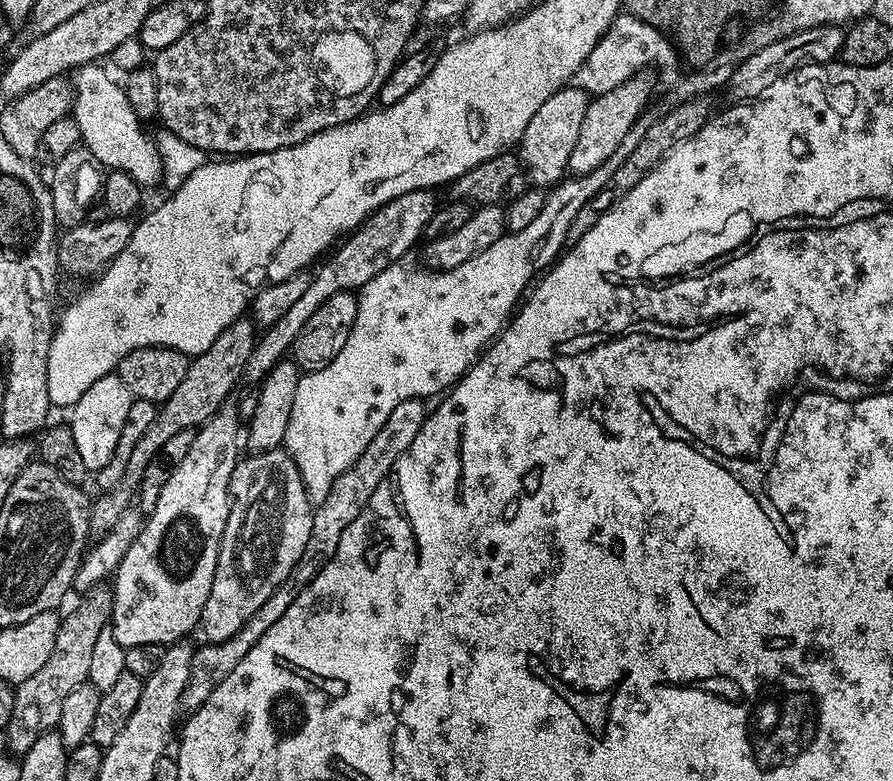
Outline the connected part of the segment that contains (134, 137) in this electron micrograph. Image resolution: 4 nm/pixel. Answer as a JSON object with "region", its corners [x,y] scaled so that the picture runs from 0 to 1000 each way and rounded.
{"region":[[[111,81],[92,82],[80,93],[83,114],[80,147],[87,156],[93,188],[101,191],[105,202],[118,216],[140,220],[159,238],[178,237],[181,230],[179,198],[174,178],[161,170],[162,161],[143,133],[140,114],[125,104],[125,97]]]}

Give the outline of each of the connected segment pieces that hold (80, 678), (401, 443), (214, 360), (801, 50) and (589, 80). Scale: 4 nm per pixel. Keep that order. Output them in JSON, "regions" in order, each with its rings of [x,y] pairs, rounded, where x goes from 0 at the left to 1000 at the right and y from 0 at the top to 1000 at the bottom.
{"regions":[[[[121,750],[100,753],[93,759],[94,770],[85,778],[82,789],[73,787],[67,795],[65,817],[60,817],[60,837],[47,851],[47,858],[38,868],[17,877],[15,923],[24,927],[35,940],[44,940],[62,933],[67,924],[69,899],[90,876],[97,872],[101,863],[101,848],[110,812],[122,803],[125,791],[125,755]]],[[[470,510],[446,515],[446,520],[441,520],[440,528],[437,529],[437,535],[428,540],[428,551],[423,551],[423,556],[414,561],[414,571],[405,576],[402,586],[387,603],[378,607],[378,612],[370,622],[370,633],[365,633],[361,644],[353,647],[347,673],[349,688],[347,694],[343,694],[343,704],[338,704],[338,714],[334,714],[329,730],[325,730],[325,735],[310,750],[307,761],[302,761],[302,766],[298,766],[298,771],[289,776],[289,781],[284,781],[275,802],[271,802],[271,807],[262,812],[262,817],[253,817],[243,825],[230,823],[228,830],[218,831],[211,877],[202,895],[203,908],[207,913],[219,912],[228,903],[231,894],[235,894],[235,889],[251,872],[253,863],[258,863],[258,858],[262,858],[262,853],[267,853],[267,848],[271,848],[271,843],[280,837],[284,822],[289,822],[293,812],[298,812],[298,807],[302,807],[302,802],[307,802],[307,796],[311,796],[311,791],[316,791],[316,786],[325,781],[325,771],[329,771],[331,762],[365,726],[370,714],[374,714],[378,704],[378,694],[383,684],[387,684],[387,673],[392,673],[392,668],[401,663],[401,658],[414,643],[419,627],[423,627],[423,622],[434,609],[434,603],[441,597],[441,592],[446,592],[446,586],[455,583],[468,551],[473,551],[477,531],[475,517],[476,513]]],[[[281,408],[263,410],[258,417],[253,417],[253,423],[249,423],[249,428],[244,428],[244,433],[240,433],[240,443],[235,443],[235,448],[231,448],[212,465],[208,484],[204,484],[199,499],[195,499],[195,504],[190,504],[190,510],[184,513],[171,543],[147,577],[146,592],[141,595],[138,613],[140,621],[153,618],[155,611],[161,606],[166,593],[195,556],[209,548],[216,551],[223,548],[241,528],[245,528],[252,517],[256,516],[259,507],[255,506],[263,499],[264,490],[267,493],[270,490],[273,470],[284,448],[288,434],[289,420]]],[[[920,31],[916,36],[897,36],[894,41],[884,41],[871,54],[862,54],[862,59],[848,61],[840,74],[835,74],[822,90],[822,95],[813,109],[824,131],[852,127],[861,115],[869,111],[875,102],[886,99],[889,90],[908,82],[931,82],[940,73],[941,60],[945,58],[946,37],[935,31]]],[[[694,18],[679,38],[676,47],[667,55],[665,64],[661,64],[656,79],[645,91],[643,102],[660,120],[682,118],[707,97],[726,90],[721,87],[730,87],[733,82],[744,87],[747,82],[755,81],[757,72],[759,73],[759,67],[753,52],[742,46],[732,33],[709,20]]]]}

